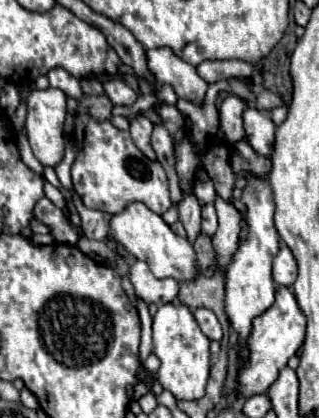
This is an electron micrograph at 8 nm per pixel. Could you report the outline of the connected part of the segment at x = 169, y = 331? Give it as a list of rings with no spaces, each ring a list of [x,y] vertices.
[[[165,303],[157,309],[153,317],[153,353],[161,361],[157,379],[163,389],[175,395],[175,399],[197,401],[205,395],[205,385],[209,379],[209,339],[199,329],[187,305]]]

